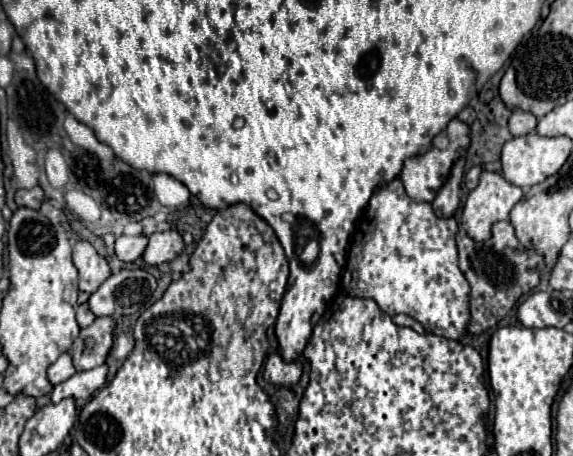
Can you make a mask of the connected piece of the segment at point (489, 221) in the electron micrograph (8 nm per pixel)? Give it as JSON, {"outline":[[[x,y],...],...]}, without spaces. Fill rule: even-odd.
{"outline":[[[484,170],[482,176],[480,176],[478,186],[466,198],[466,204],[464,204],[464,210],[462,210],[462,228],[468,232],[470,238],[474,238],[478,242],[490,238],[490,226],[498,220],[508,220],[508,214],[510,214],[512,206],[520,198],[522,198],[522,190],[518,186],[514,186],[512,182],[506,182],[496,172]]]}

